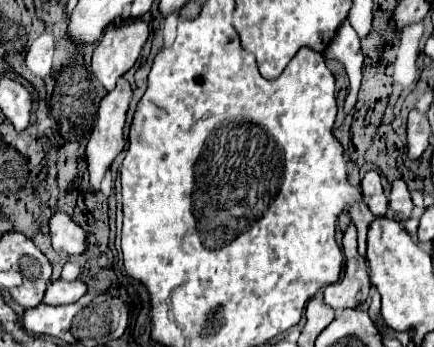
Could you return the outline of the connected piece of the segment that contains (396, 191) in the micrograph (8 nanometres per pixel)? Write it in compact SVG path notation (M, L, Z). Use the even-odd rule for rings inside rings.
M393 181L391 183L391 191L389 191L389 213L397 219L409 219L411 217L411 209L413 209L413 201L409 197L407 185L403 181Z

